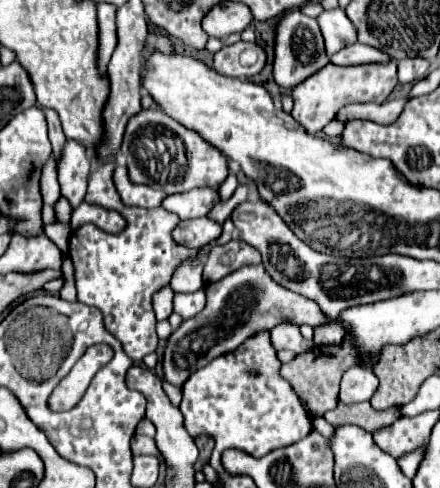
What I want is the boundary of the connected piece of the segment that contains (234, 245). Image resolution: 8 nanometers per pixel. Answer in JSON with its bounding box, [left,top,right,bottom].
[203,240,261,280]

